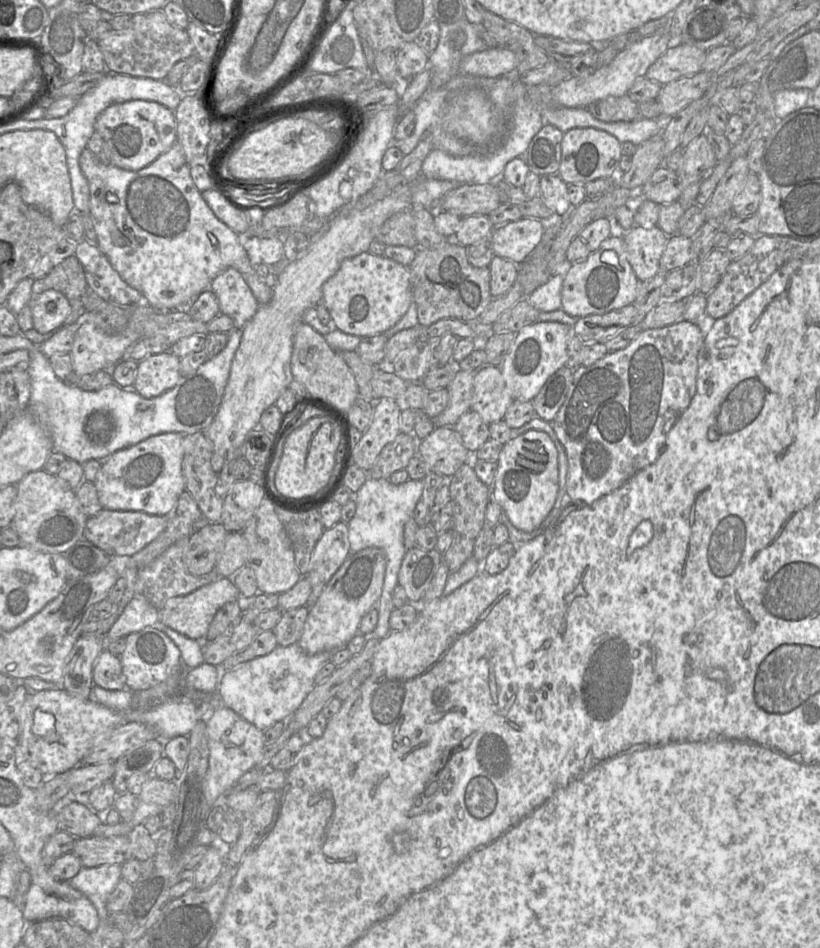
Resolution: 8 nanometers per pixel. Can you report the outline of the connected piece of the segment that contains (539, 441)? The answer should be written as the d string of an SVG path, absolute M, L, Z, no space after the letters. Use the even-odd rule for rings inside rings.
M529 430L503 445L497 464L491 496L518 530L536 530L553 509L558 494L558 452L555 444L545 432Z

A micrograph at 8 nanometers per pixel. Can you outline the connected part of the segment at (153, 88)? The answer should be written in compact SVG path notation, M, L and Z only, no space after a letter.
M107 73L102 81L86 92L78 100L77 105L64 117L55 119L19 120L18 130L47 130L56 134L66 152L66 161L71 181L74 200L74 210L83 214L90 214L89 184L83 175L79 158L82 151L87 148L87 143L95 132L95 123L100 114L112 104L120 104L131 100L145 100L159 103L170 110L175 111L182 99L181 92L166 82L166 80L155 80L152 78L134 77L130 75Z

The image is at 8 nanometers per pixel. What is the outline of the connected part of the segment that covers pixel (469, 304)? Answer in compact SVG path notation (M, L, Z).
M448 239L444 246L415 250L415 258L408 269L419 325L428 326L441 319L477 319L493 299L489 267L472 266L467 259L466 247L453 239Z

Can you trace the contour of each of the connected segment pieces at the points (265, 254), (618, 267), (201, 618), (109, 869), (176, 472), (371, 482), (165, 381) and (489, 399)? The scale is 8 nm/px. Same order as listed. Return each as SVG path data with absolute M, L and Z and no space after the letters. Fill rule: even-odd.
M241 236L242 246L253 266L275 265L284 259L283 239Z
M618 230L602 242L600 248L585 260L568 264L562 271L561 309L567 314L580 318L594 314L605 314L632 305L637 297L640 280L632 270L626 247Z
M227 577L220 578L187 595L169 599L164 606L159 609L159 621L188 638L204 641L216 612L224 604L240 599L239 590L234 582Z
M106 864L94 868L82 867L68 883L91 901L101 922L106 921L110 914L106 903L121 879L121 865Z
M164 433L151 436L135 445L116 451L102 461L102 466L93 484L103 509L121 511L142 511L152 515L168 515L176 506L178 498L185 491L182 472L184 458L183 439L191 434Z
M368 477L366 482L355 493L356 512L347 523L350 553L356 553L368 547L381 548L386 555L386 572L382 593L377 603L378 622L375 629L368 637L383 639L390 632L389 618L394 610L392 593L398 585L398 573L406 552L404 545L404 527L407 521L413 517L416 504L421 499L423 491L423 479L411 480L392 484L388 479L376 479Z
M171 351L144 358L138 364L134 391L144 398L154 398L174 388L182 377L180 359Z
M485 365L476 371L471 410L477 412L484 422L502 421L514 401L498 366Z

